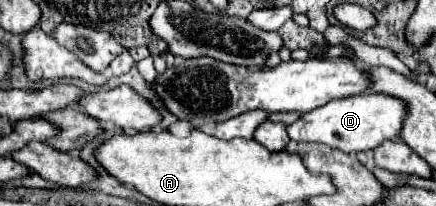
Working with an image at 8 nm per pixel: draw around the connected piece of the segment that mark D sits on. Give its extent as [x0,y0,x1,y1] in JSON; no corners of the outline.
[287,92,405,154]

